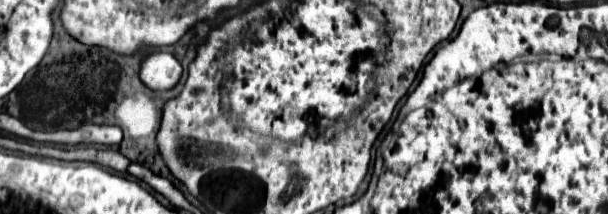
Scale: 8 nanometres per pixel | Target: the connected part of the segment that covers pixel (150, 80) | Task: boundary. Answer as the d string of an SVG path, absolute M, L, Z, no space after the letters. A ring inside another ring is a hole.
M170 53L148 55L140 69L142 83L152 91L168 91L178 85L180 77L182 77L182 65Z

